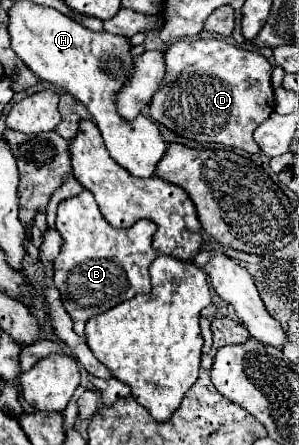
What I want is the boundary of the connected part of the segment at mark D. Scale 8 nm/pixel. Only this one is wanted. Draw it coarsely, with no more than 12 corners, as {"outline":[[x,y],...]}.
{"outline":[[221,40],[165,50],[149,116],[257,154],[271,64]]}

